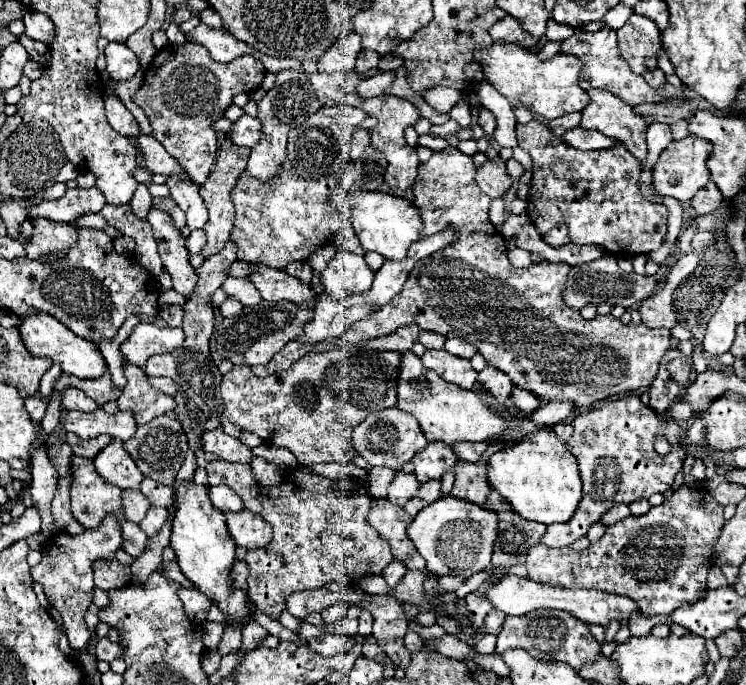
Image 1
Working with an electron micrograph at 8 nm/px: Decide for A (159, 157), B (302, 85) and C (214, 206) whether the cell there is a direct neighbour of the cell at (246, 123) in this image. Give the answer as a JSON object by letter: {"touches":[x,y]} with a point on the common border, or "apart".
{"A":"apart","B":{"touches":[261,131]},"C":{"touches":[238,144]}}

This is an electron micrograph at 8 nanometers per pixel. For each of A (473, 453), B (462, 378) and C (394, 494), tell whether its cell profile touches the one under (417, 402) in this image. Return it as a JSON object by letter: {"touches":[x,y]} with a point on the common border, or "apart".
{"A":{"touches":[470,442]},"B":{"touches":[445,379]},"C":"apart"}

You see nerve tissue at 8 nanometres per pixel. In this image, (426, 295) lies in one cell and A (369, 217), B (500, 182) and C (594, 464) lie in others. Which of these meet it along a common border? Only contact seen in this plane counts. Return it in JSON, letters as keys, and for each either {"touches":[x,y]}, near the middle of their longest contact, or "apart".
{"A":{"touches":[419,217]},"B":{"touches":[479,187]},"C":{"touches":[604,400]}}

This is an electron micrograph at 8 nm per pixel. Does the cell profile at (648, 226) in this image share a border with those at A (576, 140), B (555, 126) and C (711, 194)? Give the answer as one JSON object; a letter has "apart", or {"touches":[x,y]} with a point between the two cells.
{"A":{"touches":[585,150]},"B":{"touches":[551,132]},"C":"apart"}

